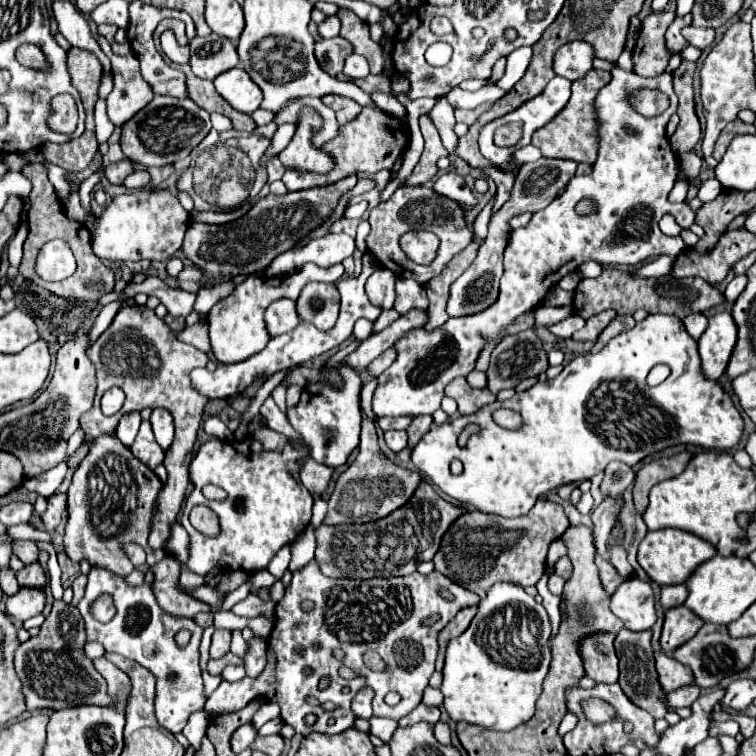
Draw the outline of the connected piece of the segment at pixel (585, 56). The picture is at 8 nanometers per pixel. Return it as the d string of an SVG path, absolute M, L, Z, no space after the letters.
M570 41L562 45L554 55L554 73L566 77L568 81L578 81L592 71L594 49L586 41Z

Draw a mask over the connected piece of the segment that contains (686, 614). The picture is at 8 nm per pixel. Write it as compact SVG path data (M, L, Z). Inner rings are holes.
M684 605L668 609L666 619L664 619L662 639L660 639L662 649L666 653L672 653L672 649L678 649L680 645L684 645L684 641L692 639L700 631L702 625L704 625L704 621L700 617L696 617L696 613L692 613Z

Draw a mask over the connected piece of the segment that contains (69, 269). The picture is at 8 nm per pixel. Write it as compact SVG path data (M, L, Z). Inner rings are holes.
M62 239L48 241L38 253L38 263L36 263L36 273L44 281L62 281L70 277L76 269L76 261L68 245L64 245Z

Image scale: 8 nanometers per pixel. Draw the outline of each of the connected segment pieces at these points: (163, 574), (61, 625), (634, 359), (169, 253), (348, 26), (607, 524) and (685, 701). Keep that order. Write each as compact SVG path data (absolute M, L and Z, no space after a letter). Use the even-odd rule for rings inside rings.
M164 557L158 565L152 567L156 579L152 583L152 591L156 595L156 601L158 605L174 615L174 617L188 617L192 619L196 613L200 611L212 611L210 605L194 599L194 597L188 597L184 595L180 589L178 589L178 575L180 575L180 565L176 559L172 557Z
M54 601L50 615L40 627L36 637L30 637L16 649L14 669L24 685L26 709L66 709L76 705L110 705L112 699L106 695L106 681L94 669L92 661L84 655L84 621L74 605Z
M648 315L642 323L636 323L634 329L616 335L602 351L594 355L586 353L572 359L556 379L536 383L528 391L516 393L508 401L494 401L472 415L448 419L446 423L430 429L412 449L410 459L418 471L430 477L446 495L450 495L458 503L474 505L478 511L484 513L520 517L534 507L538 495L564 483L590 479L596 473L604 471L610 461L622 461L632 467L650 453L684 443L692 443L704 449L730 451L738 445L742 431L744 421L730 395L724 391L720 381L708 381L708 377L704 377L698 343L684 329L684 323L672 315ZM656 363L670 365L672 373L666 383L648 387L646 375ZM500 407L518 411L524 419L524 425L518 431L498 427L492 419L492 413ZM470 423L476 423L480 431L470 437L466 447L458 447L458 435ZM604 431L612 431L612 445L608 443ZM452 459L462 459L464 463L464 471L458 477L454 477L448 469Z
M136 191L114 197L96 219L98 227L92 249L100 259L110 261L167 261L180 249L188 227L188 213L168 191Z
M340 9L338 17L342 21L340 37L352 43L354 53L364 55L370 63L370 73L382 73L384 69L384 59L382 59L382 47L374 43L368 35L368 25L350 9Z
M604 497L604 501L592 511L592 521L594 521L594 539L596 539L596 549L598 555L608 553L608 535L612 531L612 505L622 505L622 497Z
M688 685L688 687L680 687L672 693L668 693L668 705L672 709L682 709L682 707L690 707L700 695L700 687L696 685Z

